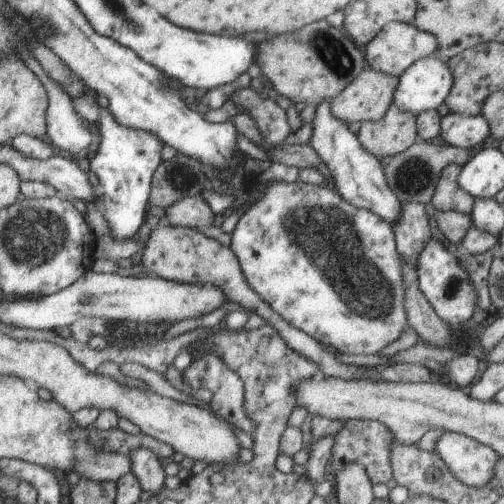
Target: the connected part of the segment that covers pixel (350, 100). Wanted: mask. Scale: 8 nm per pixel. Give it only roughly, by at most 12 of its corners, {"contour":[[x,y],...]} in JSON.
{"contour":[[370,68],[339,97],[347,123],[384,118],[398,82]]}

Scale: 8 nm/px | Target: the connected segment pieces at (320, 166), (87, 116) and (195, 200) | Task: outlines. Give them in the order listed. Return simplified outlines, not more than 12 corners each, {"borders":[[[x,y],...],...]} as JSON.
{"borders":[[[310,144],[267,151],[277,163],[318,169],[327,179],[330,167]],[[97,92],[72,98],[96,123],[99,210],[114,240],[146,222],[167,144],[122,126]],[[187,196],[155,221],[173,227],[211,226],[215,214],[198,196]]]}

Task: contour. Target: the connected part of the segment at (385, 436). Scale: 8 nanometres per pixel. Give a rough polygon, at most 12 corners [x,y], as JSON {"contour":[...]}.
{"contour":[[349,419],[334,436],[333,469],[364,466],[371,484],[391,479],[392,432]]}

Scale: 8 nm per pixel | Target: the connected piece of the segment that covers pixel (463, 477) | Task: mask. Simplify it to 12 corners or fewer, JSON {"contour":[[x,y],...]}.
{"contour":[[444,431],[433,449],[468,487],[484,487],[501,456],[461,433]]}

